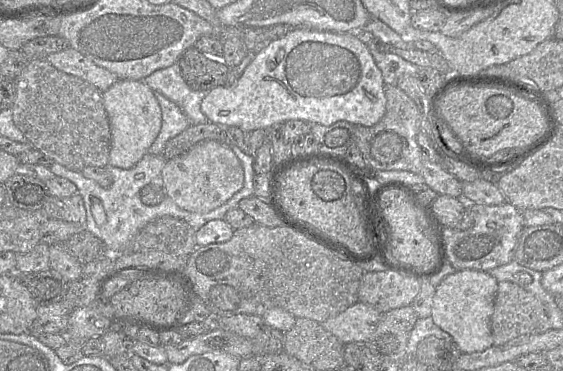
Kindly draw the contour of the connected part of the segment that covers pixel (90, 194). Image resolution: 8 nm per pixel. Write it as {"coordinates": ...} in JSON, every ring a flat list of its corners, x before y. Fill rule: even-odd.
{"coordinates":[[235,145,230,147,240,160,243,167,243,187,227,202,208,213,194,213,185,211,178,207,168,196,166,196,164,200,157,205,148,206,143,204,140,197,140,191,145,185,154,183,164,188,162,170,167,160,163,155,152,155,147,153,134,167,130,169,121,169,108,164,104,168,106,168,110,172,113,179,112,185,109,188,103,188,94,180,84,177,80,172,71,171,56,162,53,162,50,165,49,169,55,174,55,176,63,177,76,185,79,194,83,198,86,210,85,230,88,230,97,238,99,238,104,243,107,253,110,253,114,256,127,251,130,246,130,242,136,237,136,235,149,222,157,218,163,216,171,216,183,219,195,231,197,231,209,221,224,219,226,212,232,208,237,207,240,200,253,196,253,178,255,176,255,172,253,169,254,157,244,153,239,147],[93,198,97,198,104,208,106,214,106,222,103,225,97,225,93,217]]}

